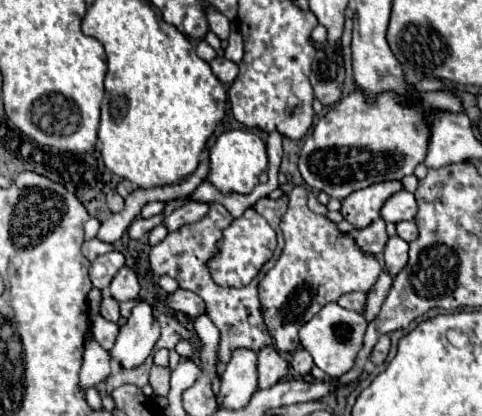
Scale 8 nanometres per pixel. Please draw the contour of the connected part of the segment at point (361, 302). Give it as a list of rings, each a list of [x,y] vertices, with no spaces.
[[[364,292],[344,294],[344,296],[340,296],[338,304],[340,304],[342,308],[346,308],[346,310],[354,310],[354,312],[362,314],[362,312],[364,312],[364,308],[366,308],[366,294],[364,294]]]

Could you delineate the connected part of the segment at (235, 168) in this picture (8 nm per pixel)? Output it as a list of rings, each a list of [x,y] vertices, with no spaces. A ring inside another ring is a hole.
[[[230,130],[218,136],[216,144],[210,150],[210,174],[208,182],[212,182],[220,192],[240,192],[248,194],[258,184],[258,176],[268,168],[266,144],[256,132],[248,130]]]

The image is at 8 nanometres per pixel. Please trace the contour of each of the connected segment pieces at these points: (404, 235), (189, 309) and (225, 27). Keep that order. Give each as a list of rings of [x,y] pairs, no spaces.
[[[398,222],[396,228],[398,228],[398,236],[406,242],[412,242],[418,238],[418,228],[414,222]]]
[[[176,290],[174,294],[170,294],[164,300],[164,304],[168,304],[174,310],[180,310],[180,312],[188,314],[190,318],[196,318],[196,316],[206,312],[206,302],[198,294],[188,292],[188,290]]]
[[[208,10],[208,24],[210,24],[210,30],[212,30],[220,40],[226,40],[226,38],[228,38],[228,32],[230,32],[230,22],[228,22],[228,18],[224,18],[222,14],[216,14],[216,10]]]

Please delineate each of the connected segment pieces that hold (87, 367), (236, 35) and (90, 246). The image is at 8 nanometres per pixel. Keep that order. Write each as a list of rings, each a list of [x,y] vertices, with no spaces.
[[[88,338],[84,344],[84,364],[80,370],[80,384],[84,388],[96,386],[110,374],[110,354],[94,340]]]
[[[232,27],[229,38],[228,47],[225,49],[224,56],[233,62],[239,64],[244,55],[244,42],[239,31]]]
[[[92,238],[92,240],[86,240],[84,244],[82,244],[82,254],[92,262],[96,256],[100,256],[100,254],[106,254],[106,252],[110,252],[110,250],[114,250],[112,248],[112,244],[106,244],[106,242],[102,242],[102,240],[98,240],[98,238]]]

